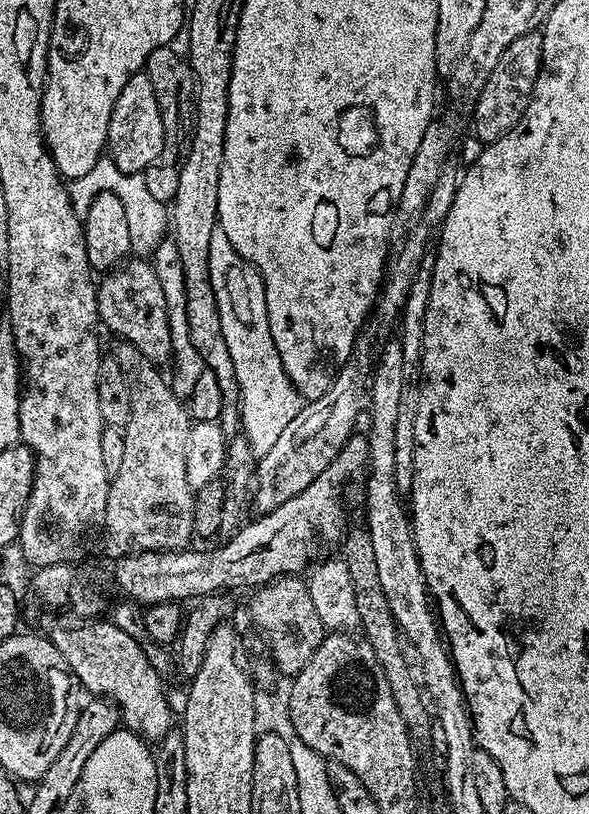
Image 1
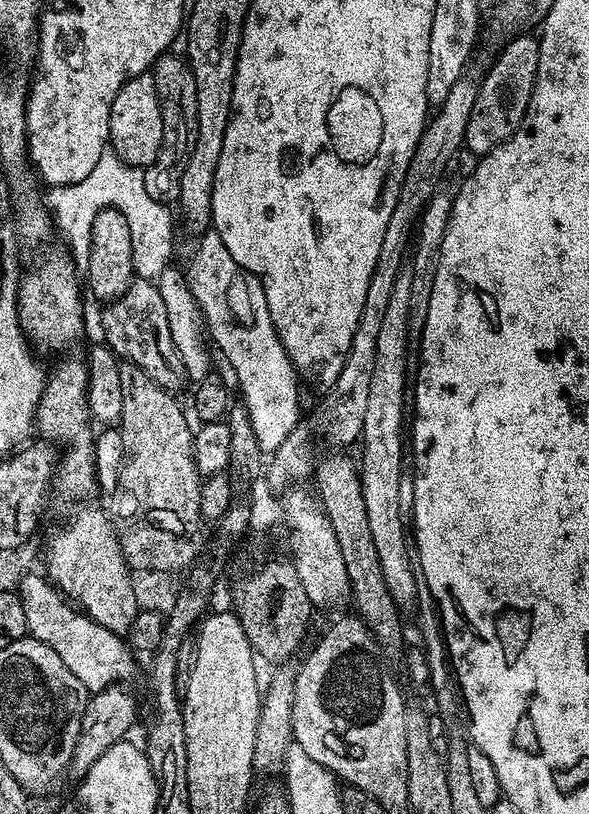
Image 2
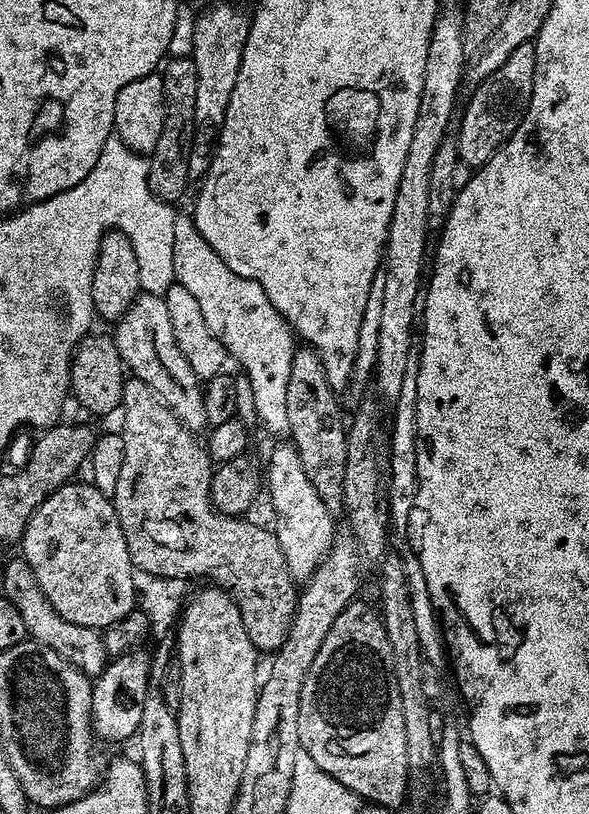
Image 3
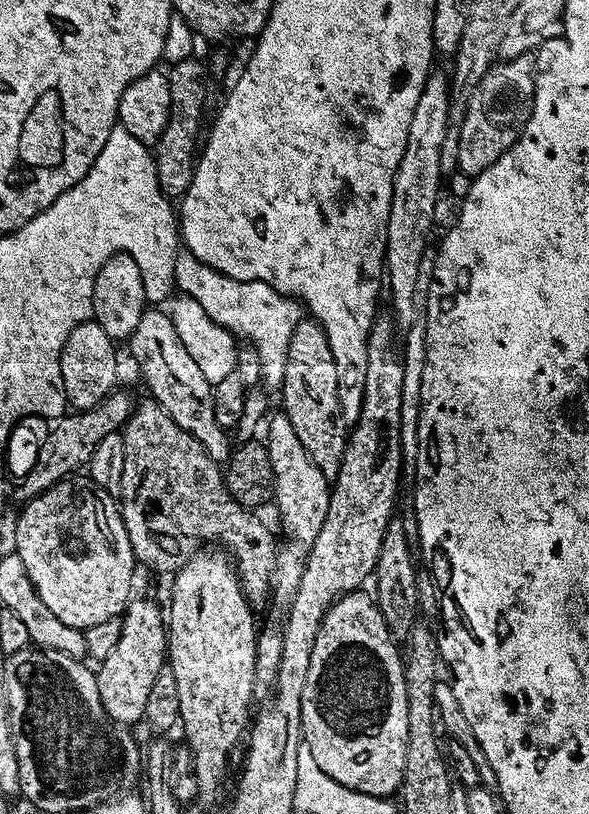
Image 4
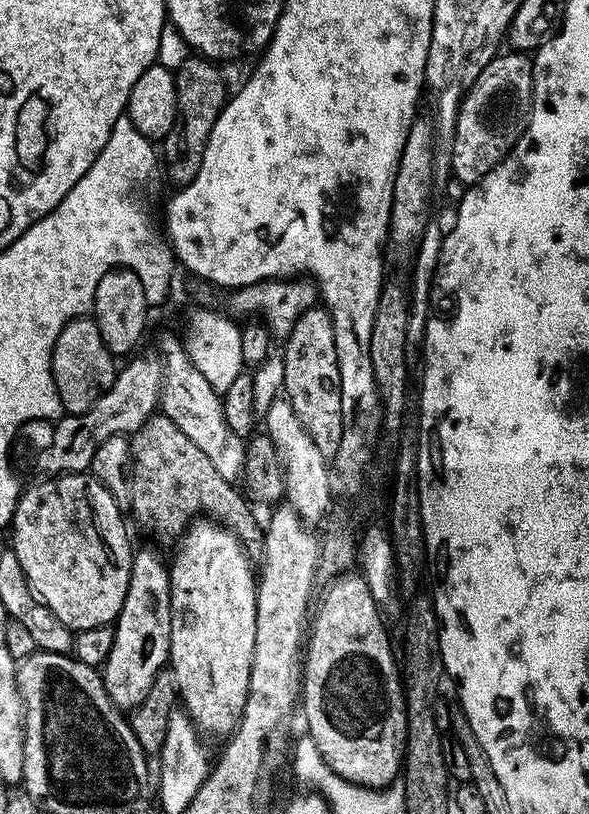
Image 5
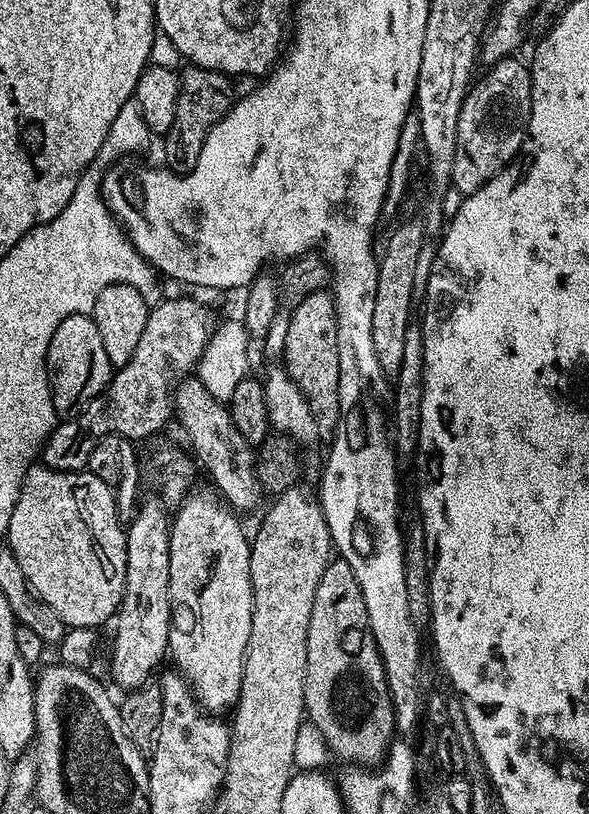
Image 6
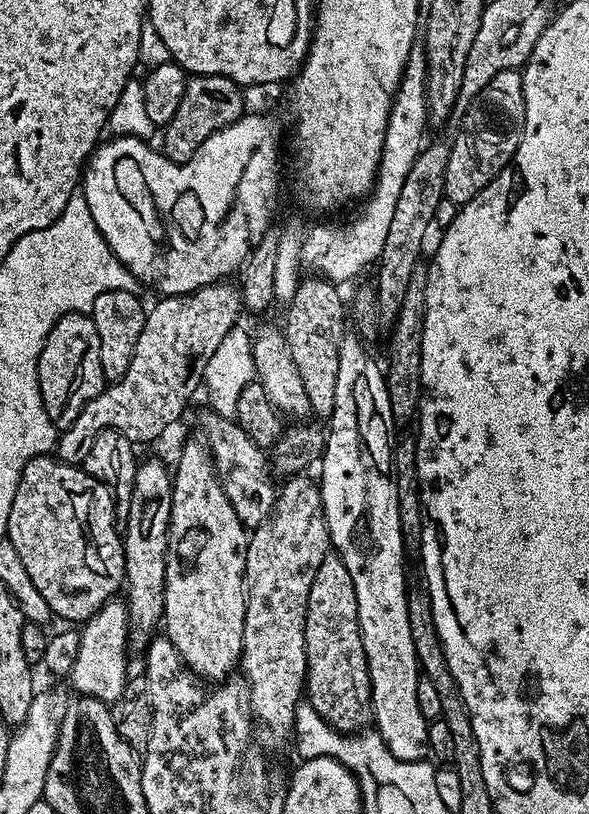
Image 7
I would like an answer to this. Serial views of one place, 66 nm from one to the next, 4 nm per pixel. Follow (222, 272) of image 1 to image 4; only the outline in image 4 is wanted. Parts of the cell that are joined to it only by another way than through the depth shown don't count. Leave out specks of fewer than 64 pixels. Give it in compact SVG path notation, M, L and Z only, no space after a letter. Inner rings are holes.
M186 250L181 251L180 257L174 262L174 278L177 289L183 295L194 298L194 302L198 302L198 306L202 306L202 310L206 310L206 314L210 314L210 318L218 322L218 326L232 333L237 341L258 350L258 362L262 364L260 378L263 387L268 390L283 389L290 334L294 334L294 326L298 326L302 319L300 301L282 295L266 282L230 278L206 266Z

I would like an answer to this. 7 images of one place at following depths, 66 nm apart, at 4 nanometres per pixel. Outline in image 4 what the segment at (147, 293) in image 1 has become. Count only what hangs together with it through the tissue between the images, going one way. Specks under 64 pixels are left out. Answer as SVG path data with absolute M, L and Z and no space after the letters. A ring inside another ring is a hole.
M146 310L142 314L142 322L138 322L138 330L134 330L132 339L127 341L126 348L132 351L144 380L148 383L151 399L178 422L178 426L186 434L190 434L200 443L202 450L210 454L218 462L227 461L230 455L228 448L229 433L218 426L218 418L214 418L213 384L206 382L202 370L198 370L198 362L190 358L186 346L182 346L182 338L178 338L178 330L174 330L171 315L164 310Z

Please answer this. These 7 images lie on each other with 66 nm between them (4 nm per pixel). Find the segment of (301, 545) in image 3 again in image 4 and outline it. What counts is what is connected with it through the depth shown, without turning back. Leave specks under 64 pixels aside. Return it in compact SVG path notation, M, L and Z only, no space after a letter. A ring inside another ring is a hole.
M276 414L273 420L272 418L273 416L266 424L266 443L270 454L270 466L274 466L274 505L276 504L277 510L280 511L280 520L284 523L285 530L298 543L311 546L318 538L318 532L322 530L322 522L326 522L326 510L332 497L330 480L322 474L322 470L318 470L318 466L314 466L310 454L306 454L306 446L298 442L298 434L294 434L290 418L282 414Z

